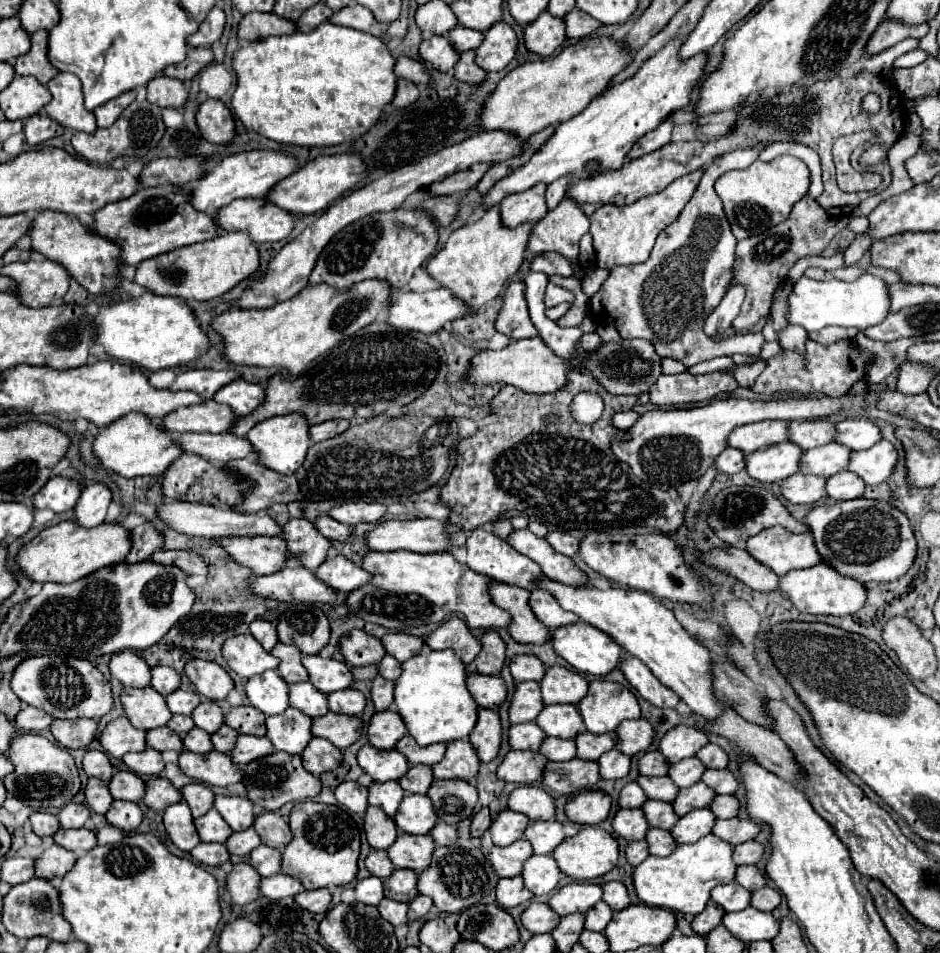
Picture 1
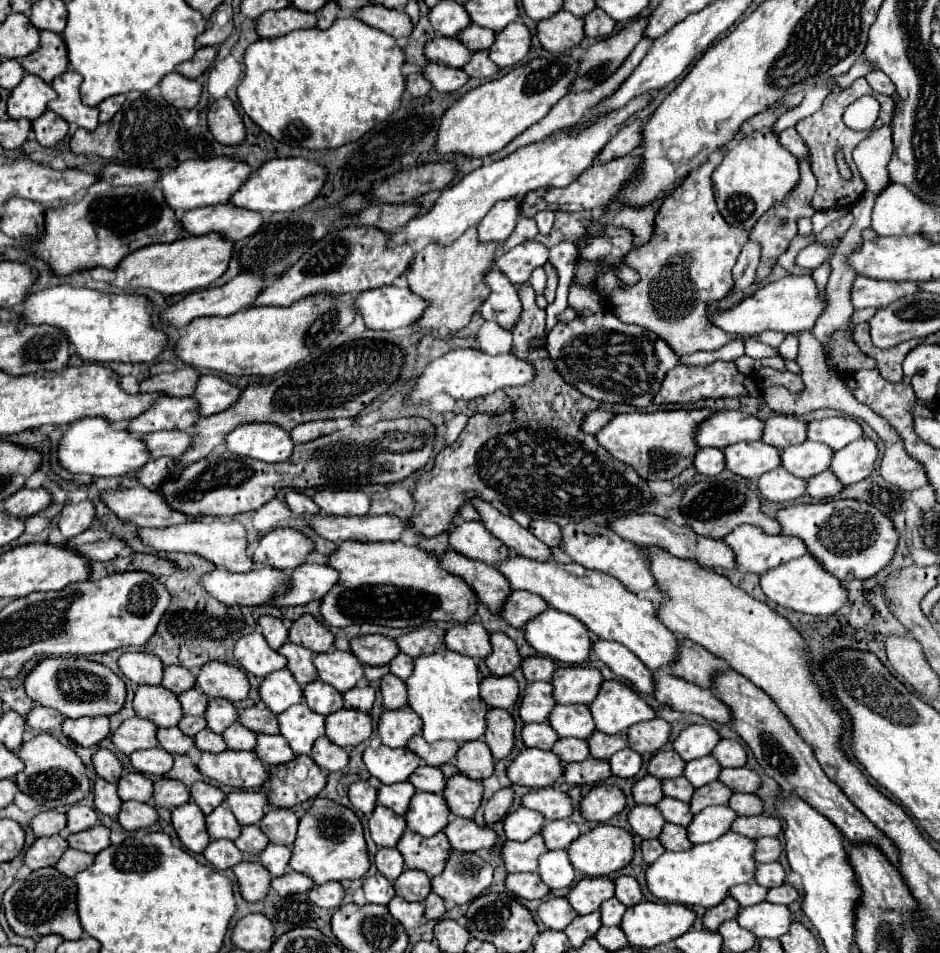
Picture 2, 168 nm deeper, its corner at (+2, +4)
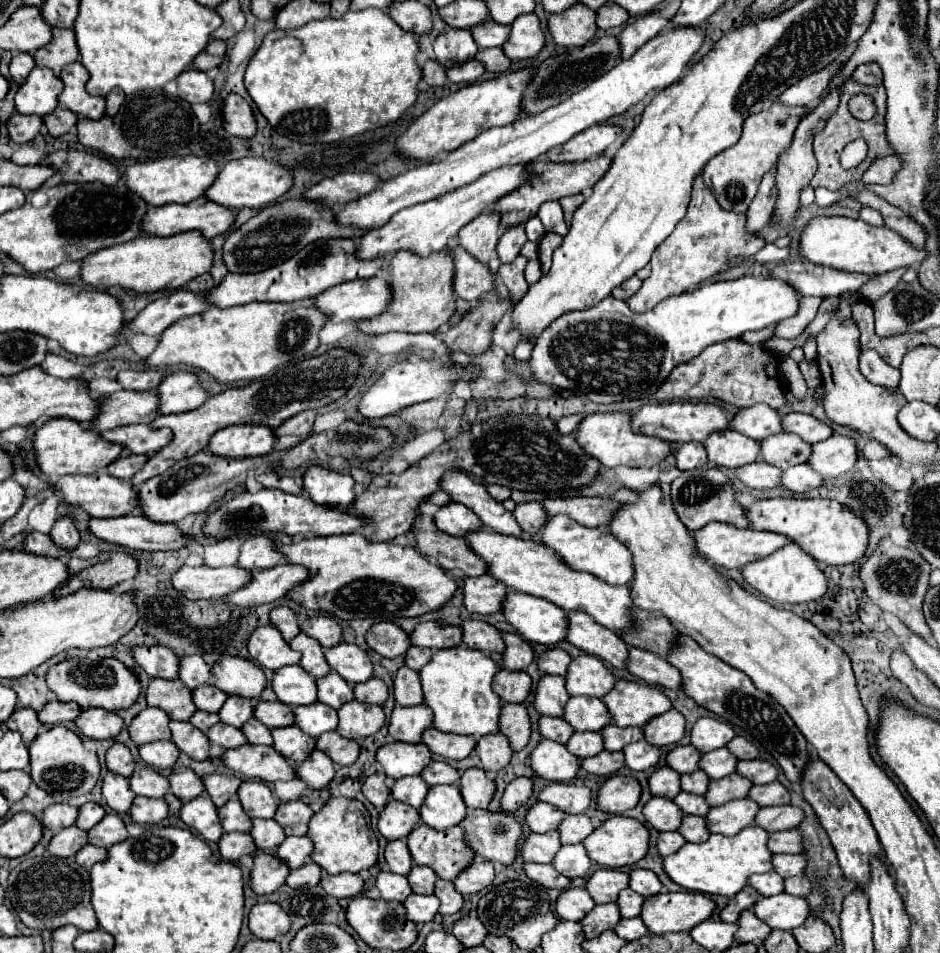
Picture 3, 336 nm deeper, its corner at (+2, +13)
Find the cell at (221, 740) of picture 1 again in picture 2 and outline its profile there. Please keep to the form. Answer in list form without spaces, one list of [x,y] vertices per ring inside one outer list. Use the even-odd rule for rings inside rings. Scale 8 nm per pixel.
[[[240,722],[230,726],[222,736],[230,750],[254,750],[256,746],[256,734],[246,726],[242,726]]]

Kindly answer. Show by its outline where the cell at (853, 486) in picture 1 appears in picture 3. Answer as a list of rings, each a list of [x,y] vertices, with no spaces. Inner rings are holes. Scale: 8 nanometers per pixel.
[[[796,465],[782,475],[782,485],[794,493],[806,493],[810,489],[816,489],[822,481],[824,477],[820,477],[820,473],[816,473],[808,465]]]

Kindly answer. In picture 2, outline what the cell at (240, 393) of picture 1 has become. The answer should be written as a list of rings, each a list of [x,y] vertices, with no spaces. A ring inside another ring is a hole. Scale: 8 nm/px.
[[[206,374],[198,378],[192,398],[200,402],[200,416],[212,416],[216,412],[226,410],[230,404],[234,404],[240,392],[242,390],[238,386],[232,386],[218,376]]]

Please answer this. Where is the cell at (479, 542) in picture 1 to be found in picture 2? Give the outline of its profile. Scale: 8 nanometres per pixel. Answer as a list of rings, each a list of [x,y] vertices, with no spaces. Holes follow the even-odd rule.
[[[476,520],[462,522],[452,528],[448,532],[448,542],[456,552],[464,554],[466,558],[482,560],[492,566],[508,558],[508,548],[504,548],[504,544],[496,536],[492,536],[482,522]]]

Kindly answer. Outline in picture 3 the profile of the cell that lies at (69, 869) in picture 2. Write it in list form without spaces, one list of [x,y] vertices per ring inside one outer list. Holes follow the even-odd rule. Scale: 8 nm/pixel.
[[[84,845],[78,853],[76,853],[76,863],[90,869],[94,863],[102,861],[106,857],[106,849],[102,847],[94,847],[94,845]]]

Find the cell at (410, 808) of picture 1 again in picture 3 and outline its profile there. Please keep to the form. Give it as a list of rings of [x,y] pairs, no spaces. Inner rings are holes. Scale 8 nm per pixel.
[[[434,785],[430,787],[418,813],[422,823],[440,831],[458,825],[466,815],[466,805],[460,799],[456,785]]]

